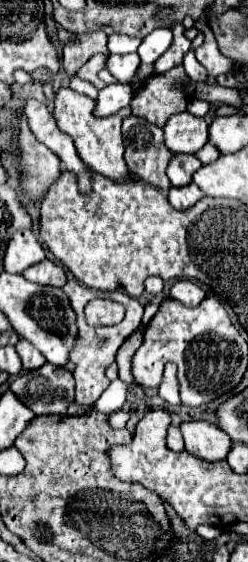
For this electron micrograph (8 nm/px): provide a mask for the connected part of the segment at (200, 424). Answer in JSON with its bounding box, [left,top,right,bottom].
[181,421,231,461]

